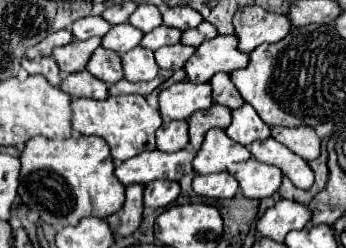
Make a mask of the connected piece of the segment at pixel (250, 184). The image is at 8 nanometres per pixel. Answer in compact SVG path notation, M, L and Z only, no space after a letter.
M251 158L247 162L231 164L231 168L227 172L231 176L235 176L241 192L247 198L255 198L255 200L275 194L277 188L281 186L281 178L283 178L283 174L277 166L257 162L255 158Z

